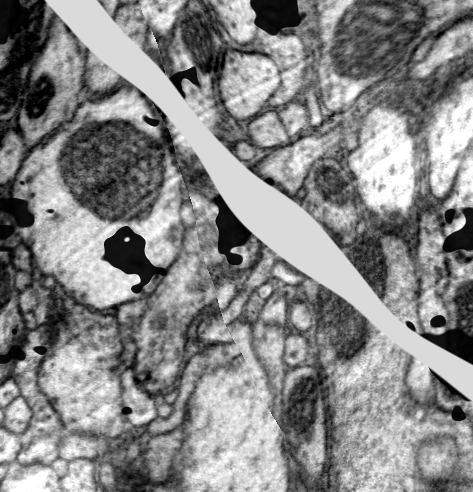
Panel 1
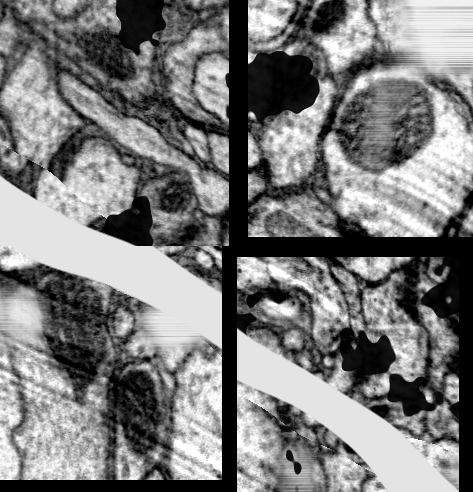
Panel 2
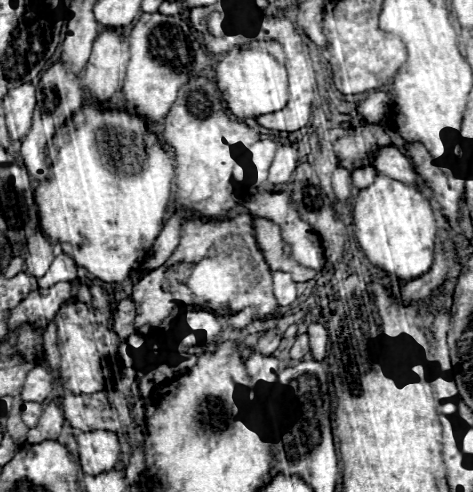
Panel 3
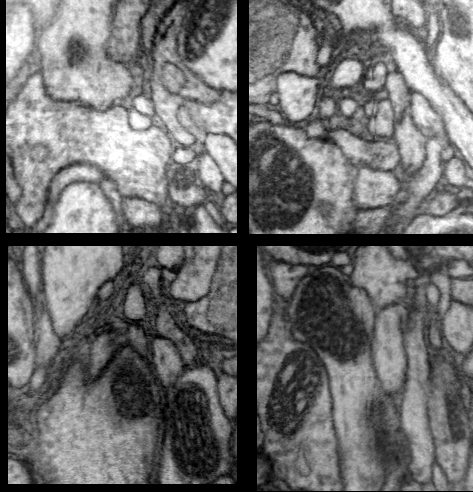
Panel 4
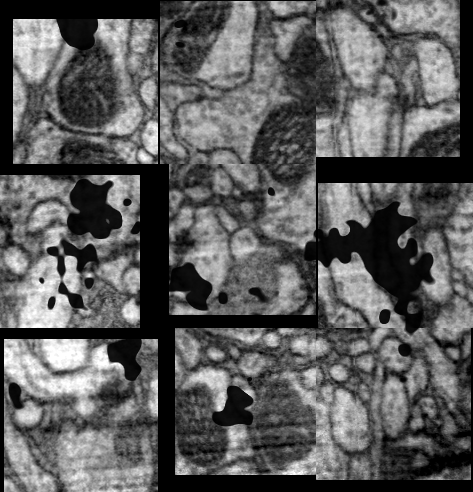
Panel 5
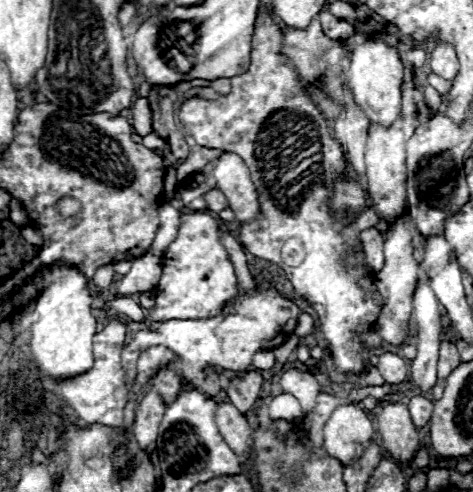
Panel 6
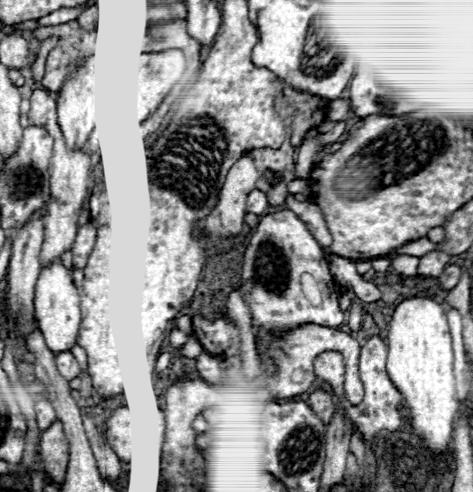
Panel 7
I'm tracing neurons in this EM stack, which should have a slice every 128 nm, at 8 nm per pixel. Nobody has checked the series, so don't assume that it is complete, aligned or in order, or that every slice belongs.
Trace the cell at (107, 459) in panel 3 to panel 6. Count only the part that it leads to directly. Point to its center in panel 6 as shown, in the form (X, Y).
(347, 433)

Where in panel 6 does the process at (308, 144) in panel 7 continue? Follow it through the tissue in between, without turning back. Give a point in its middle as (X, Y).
(152, 141)

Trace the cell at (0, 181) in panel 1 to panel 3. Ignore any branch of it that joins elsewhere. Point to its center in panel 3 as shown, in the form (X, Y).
(18, 105)

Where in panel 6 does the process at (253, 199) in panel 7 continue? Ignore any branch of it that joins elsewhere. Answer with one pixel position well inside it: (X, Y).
(215, 201)

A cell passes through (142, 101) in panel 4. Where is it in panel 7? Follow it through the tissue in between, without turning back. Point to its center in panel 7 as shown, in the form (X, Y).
(338, 110)

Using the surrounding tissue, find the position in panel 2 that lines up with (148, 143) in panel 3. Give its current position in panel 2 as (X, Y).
(356, 123)

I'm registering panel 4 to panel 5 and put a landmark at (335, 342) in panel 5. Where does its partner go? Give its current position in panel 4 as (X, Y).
(353, 101)

